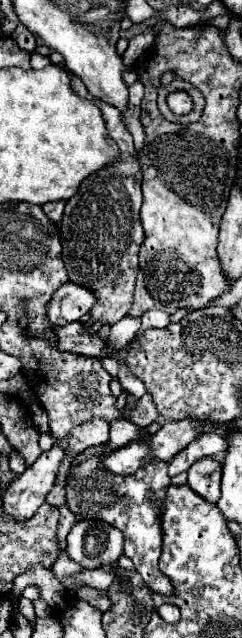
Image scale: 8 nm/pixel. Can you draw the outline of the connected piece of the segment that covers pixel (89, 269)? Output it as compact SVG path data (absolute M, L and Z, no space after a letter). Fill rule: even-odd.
M67 72L71 78L71 90L77 96L83 96L85 100L93 100L103 114L107 134L117 142L119 146L119 160L113 164L107 164L103 170L93 172L79 184L79 190L75 196L71 196L65 204L65 214L59 224L61 230L61 246L63 246L63 262L67 268L67 276L73 284L79 284L97 296L97 304L91 308L89 316L91 322L101 324L115 324L119 322L131 302L133 302L133 290L135 290L135 278L139 272L139 246L145 240L145 232L139 220L141 210L141 170L137 164L137 154L133 148L133 136L127 132L121 112L113 108L111 104L105 104L103 100L89 94L85 84L71 72Z

